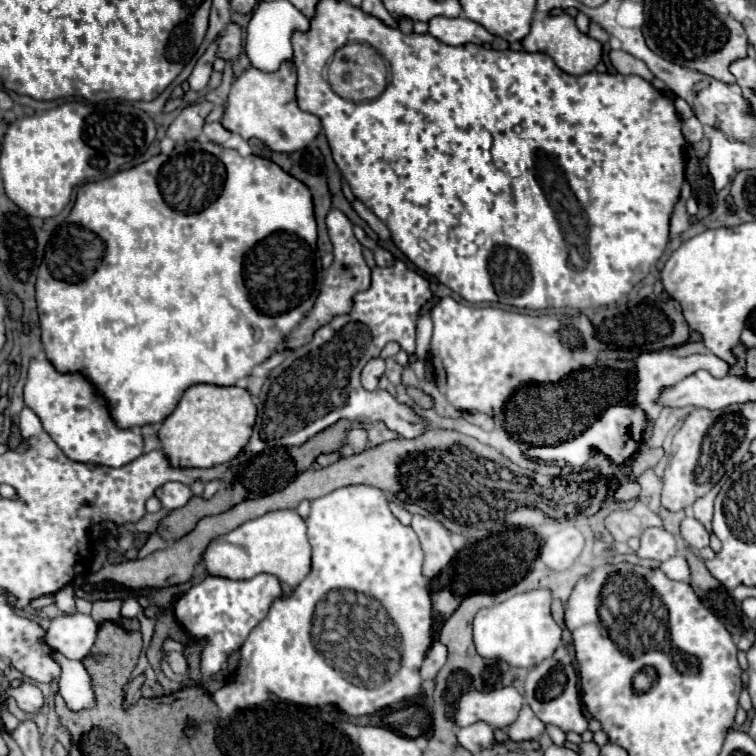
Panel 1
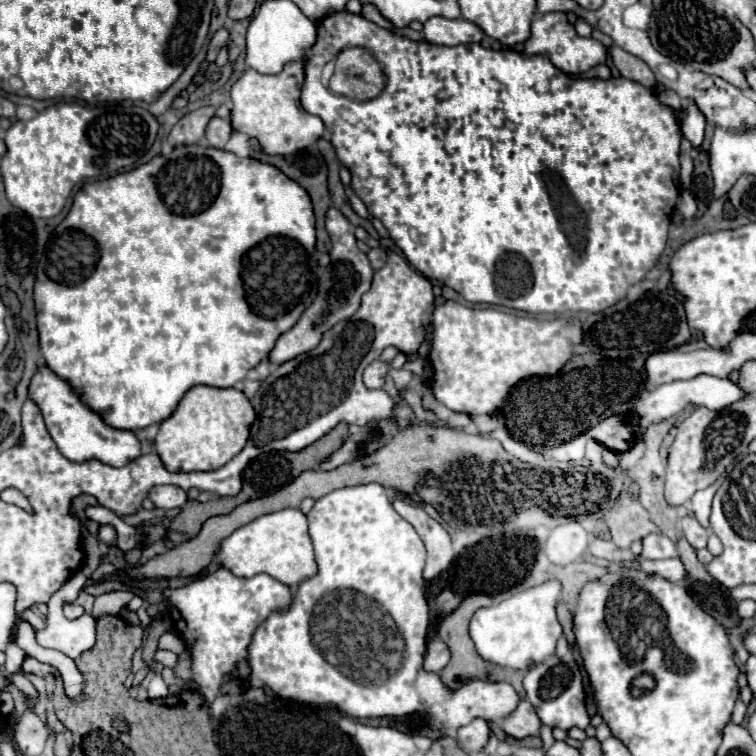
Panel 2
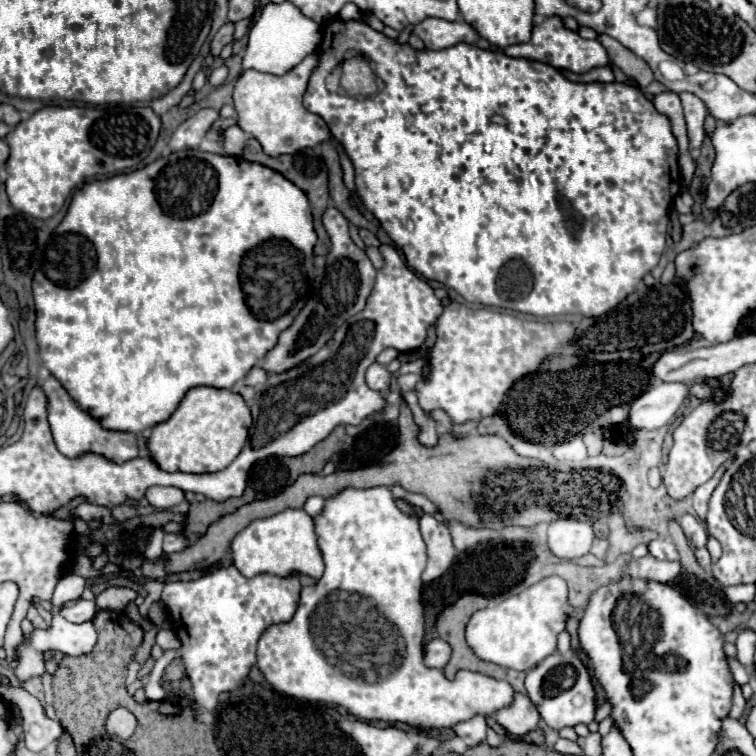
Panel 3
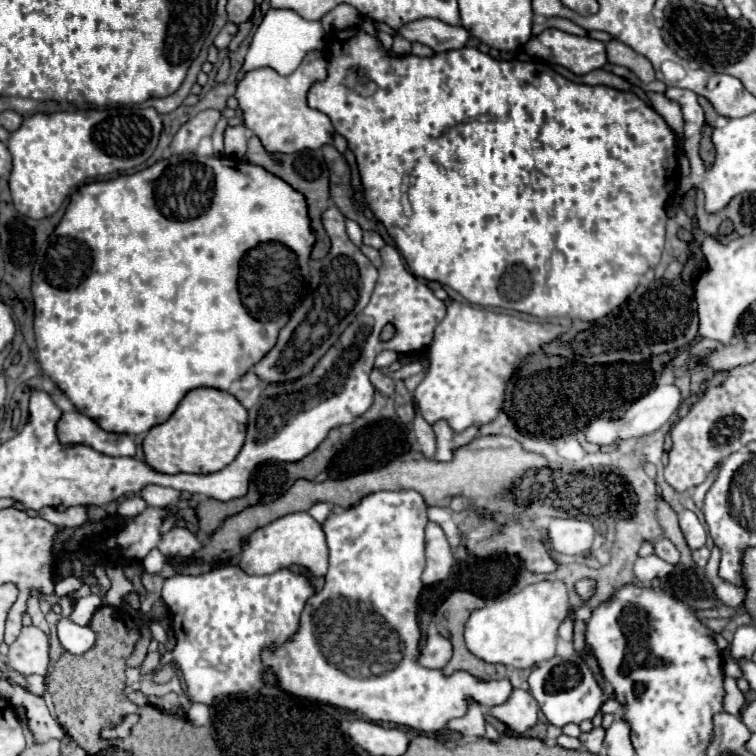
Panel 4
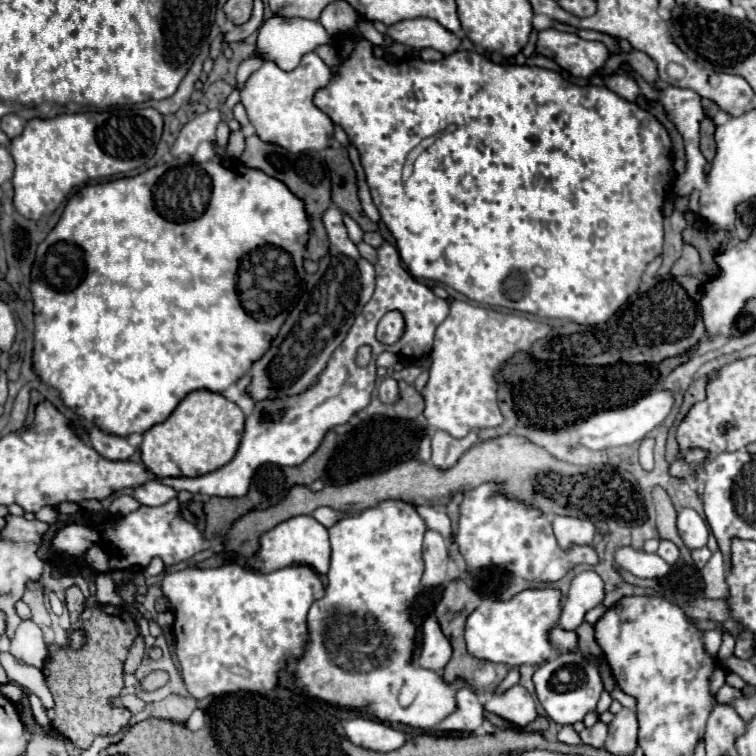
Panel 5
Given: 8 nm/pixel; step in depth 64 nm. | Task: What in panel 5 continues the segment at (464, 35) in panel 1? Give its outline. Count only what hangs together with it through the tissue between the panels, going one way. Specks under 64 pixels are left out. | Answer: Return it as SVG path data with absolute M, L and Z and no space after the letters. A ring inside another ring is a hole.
M432 18L402 20L398 24L392 24L388 28L388 34L394 42L410 46L414 54L418 54L420 48L434 48L442 54L452 54L462 44L458 34L446 30L442 24L438 24Z

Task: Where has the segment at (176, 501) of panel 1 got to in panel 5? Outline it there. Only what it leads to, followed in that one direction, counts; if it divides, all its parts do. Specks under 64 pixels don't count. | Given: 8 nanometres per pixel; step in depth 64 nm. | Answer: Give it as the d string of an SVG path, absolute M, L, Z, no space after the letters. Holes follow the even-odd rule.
M150 478L146 484L142 484L134 490L134 498L144 506L162 506L162 504L174 500L176 496L178 496L178 492L174 488L164 486L154 478Z

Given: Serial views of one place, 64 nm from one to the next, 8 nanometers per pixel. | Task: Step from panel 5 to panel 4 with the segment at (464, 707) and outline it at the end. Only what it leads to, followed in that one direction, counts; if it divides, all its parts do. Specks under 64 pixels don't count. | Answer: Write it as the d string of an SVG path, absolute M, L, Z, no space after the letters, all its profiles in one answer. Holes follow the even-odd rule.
M478 704L468 706L468 714L464 718L456 718L448 722L448 728L454 732L460 732L464 738L482 738L484 736L484 710Z

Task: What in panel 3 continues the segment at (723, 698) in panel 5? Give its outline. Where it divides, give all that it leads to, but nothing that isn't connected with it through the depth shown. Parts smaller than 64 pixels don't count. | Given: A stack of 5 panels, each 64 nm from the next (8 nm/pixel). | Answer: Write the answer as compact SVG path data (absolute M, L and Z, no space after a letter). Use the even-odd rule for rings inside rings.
M734 686L734 702L732 702L730 716L732 716L734 720L740 720L740 718L742 718L742 712L744 712L744 706L746 706L746 700L742 698L740 686Z

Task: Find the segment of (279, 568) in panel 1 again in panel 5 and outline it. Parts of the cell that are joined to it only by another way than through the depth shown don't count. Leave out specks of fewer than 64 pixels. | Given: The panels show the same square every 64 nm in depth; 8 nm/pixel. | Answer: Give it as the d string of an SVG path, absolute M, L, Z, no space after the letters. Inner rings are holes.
M306 514L288 518L260 536L258 550L254 556L248 558L246 564L258 572L274 572L278 568L286 568L292 564L306 564L318 574L326 574L330 566L328 530L320 522L316 522L312 516L306 516Z

